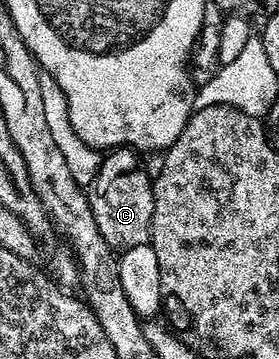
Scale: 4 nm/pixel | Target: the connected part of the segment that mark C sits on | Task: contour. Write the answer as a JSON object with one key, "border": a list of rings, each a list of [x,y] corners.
{"border":[[[116,147],[101,160],[100,170],[87,190],[88,202],[94,211],[94,223],[102,231],[102,239],[114,251],[123,251],[149,243],[154,215],[153,178],[140,166],[137,150]]]}

